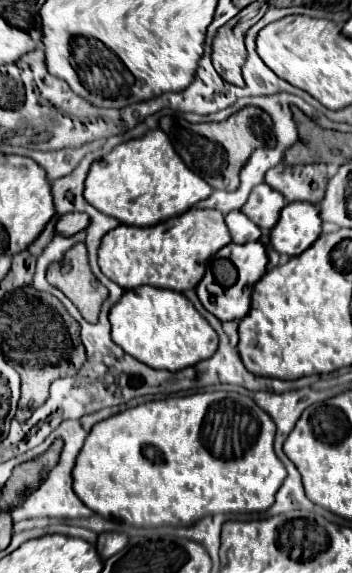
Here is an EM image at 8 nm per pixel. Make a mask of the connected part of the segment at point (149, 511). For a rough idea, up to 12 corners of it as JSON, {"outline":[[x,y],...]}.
{"outline":[[212,391],[88,433],[74,493],[134,527],[274,503],[270,415]]}

